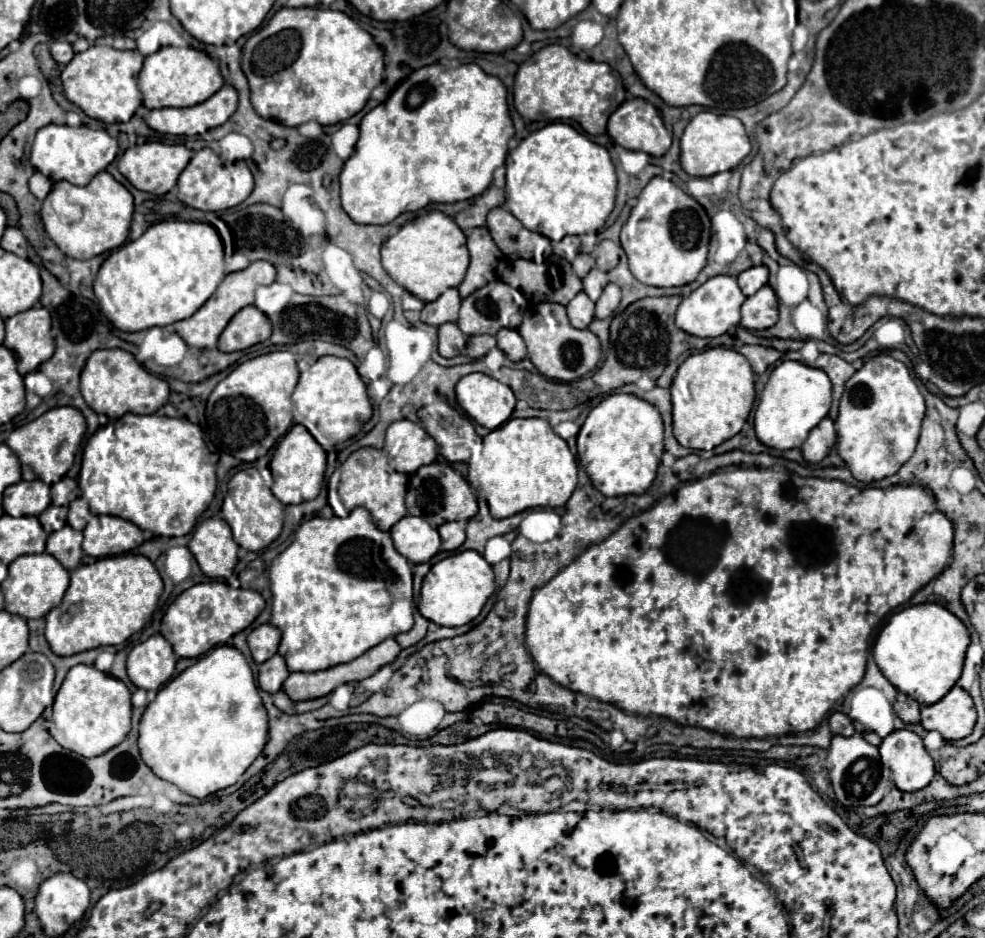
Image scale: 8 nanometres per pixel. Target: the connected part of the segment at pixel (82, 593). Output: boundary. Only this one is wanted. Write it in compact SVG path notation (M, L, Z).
M116 555L116 557L104 557L98 559L92 565L80 565L70 575L70 587L58 607L54 607L46 615L46 639L50 643L50 649L56 655L74 655L80 651L88 651L100 645L120 645L124 643L132 633L140 631L152 617L156 603L162 595L162 579L154 567L154 563L144 555Z

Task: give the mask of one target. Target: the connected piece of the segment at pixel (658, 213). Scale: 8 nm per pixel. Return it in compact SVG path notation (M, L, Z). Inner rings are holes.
M654 177L638 197L620 233L632 275L644 285L678 287L696 281L706 265L710 219L704 207L664 177Z

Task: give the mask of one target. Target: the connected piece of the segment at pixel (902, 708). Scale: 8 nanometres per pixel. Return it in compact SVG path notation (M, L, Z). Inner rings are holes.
M898 695L898 701L894 703L894 711L896 715L904 721L904 723L920 723L920 705L910 699L908 695Z

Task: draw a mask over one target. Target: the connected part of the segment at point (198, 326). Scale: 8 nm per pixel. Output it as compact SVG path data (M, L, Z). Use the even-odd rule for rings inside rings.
M254 261L250 267L226 275L226 279L218 285L214 295L188 319L182 319L174 323L176 333L190 345L190 347L200 347L200 349L214 349L218 343L220 333L228 325L228 321L246 305L254 303L254 291L258 285L270 285L276 281L276 269L268 261Z

